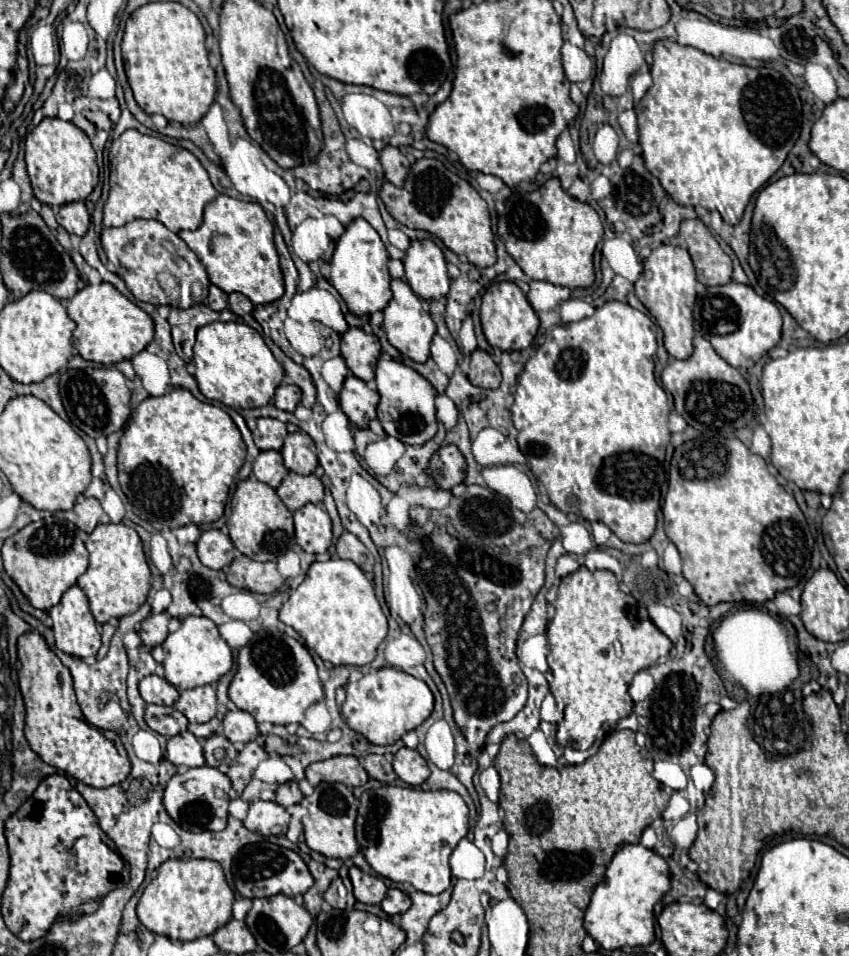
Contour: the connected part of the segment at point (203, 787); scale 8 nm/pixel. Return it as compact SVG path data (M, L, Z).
M196 767L176 773L164 791L164 807L168 815L186 831L222 831L228 821L230 779L214 767Z

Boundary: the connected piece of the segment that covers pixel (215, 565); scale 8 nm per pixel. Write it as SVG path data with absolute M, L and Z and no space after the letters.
M220 529L204 531L196 541L196 549L200 561L210 569L224 569L236 557L236 549L230 537Z

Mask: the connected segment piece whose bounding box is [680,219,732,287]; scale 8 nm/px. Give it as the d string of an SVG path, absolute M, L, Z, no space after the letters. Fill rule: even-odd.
M700 219L684 221L680 237L686 241L686 249L694 261L696 275L702 285L726 285L732 281L732 259L722 251Z

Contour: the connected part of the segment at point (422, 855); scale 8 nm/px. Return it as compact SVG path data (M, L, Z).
M382 785L380 789L368 789L360 797L356 839L370 867L396 883L412 883L414 889L430 895L438 895L450 887L450 855L458 841L468 833L468 807L454 791L422 791L414 787Z

